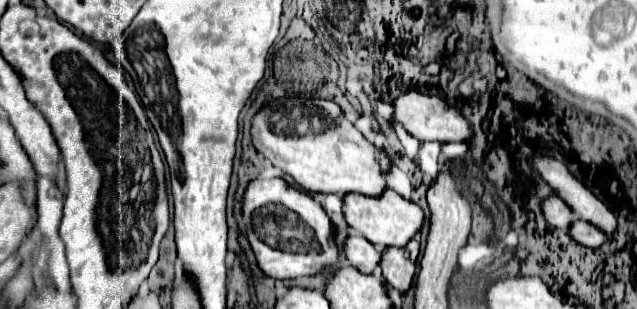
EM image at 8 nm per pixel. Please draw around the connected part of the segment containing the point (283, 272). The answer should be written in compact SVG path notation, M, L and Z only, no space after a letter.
M254 179L244 193L244 231L260 269L272 279L296 279L326 273L340 257L334 243L334 225L322 205L284 179Z

